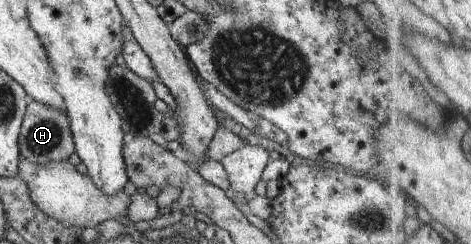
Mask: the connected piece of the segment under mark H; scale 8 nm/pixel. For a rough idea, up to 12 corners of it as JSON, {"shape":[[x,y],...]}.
{"shape":[[28,100],[19,149],[35,163],[68,160],[67,114]]}

